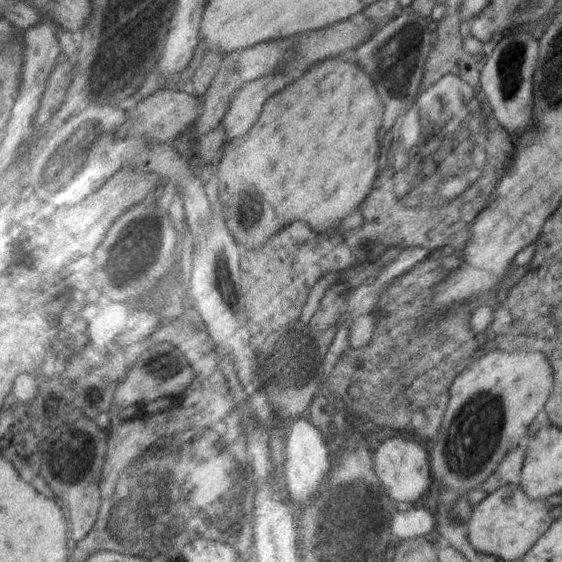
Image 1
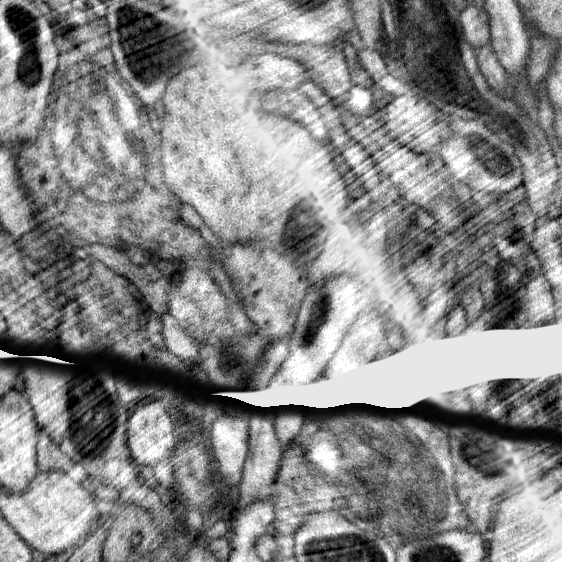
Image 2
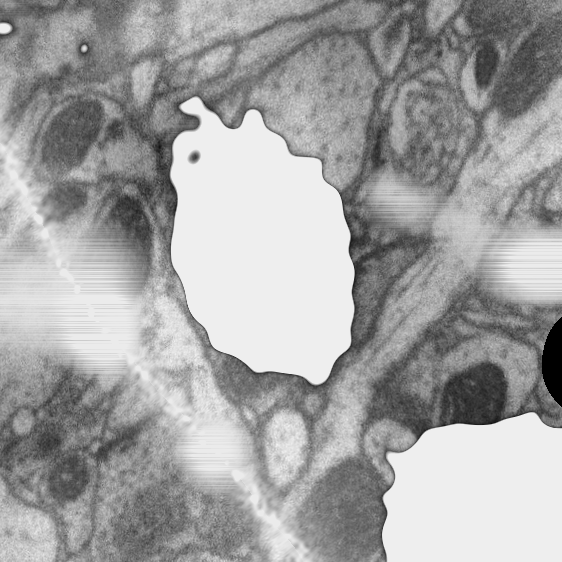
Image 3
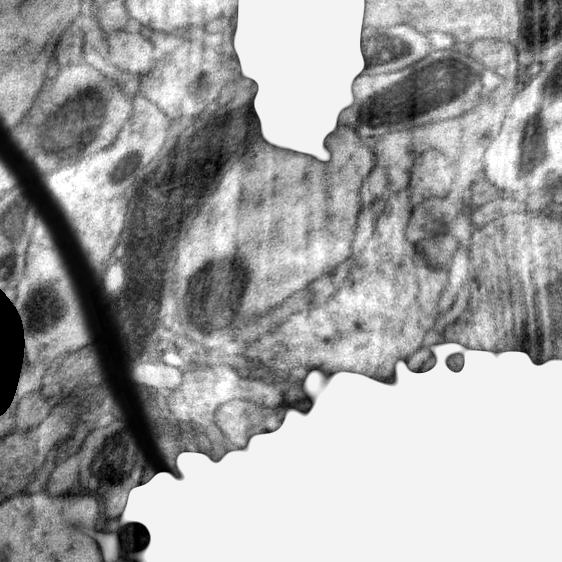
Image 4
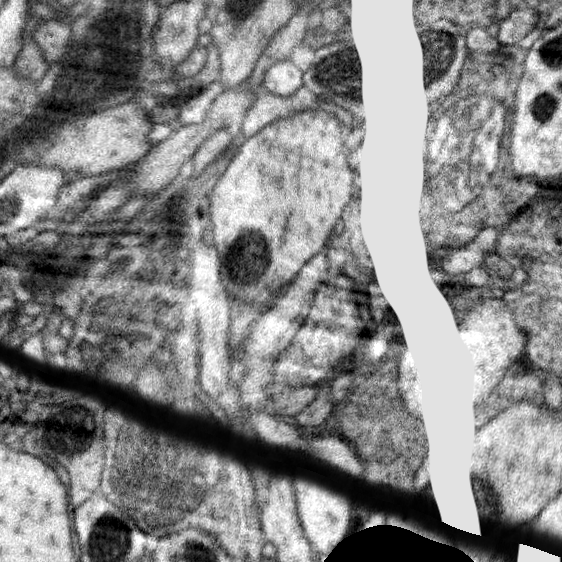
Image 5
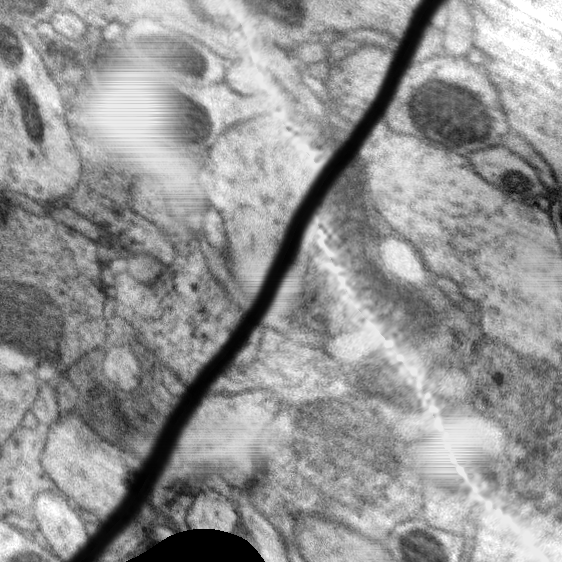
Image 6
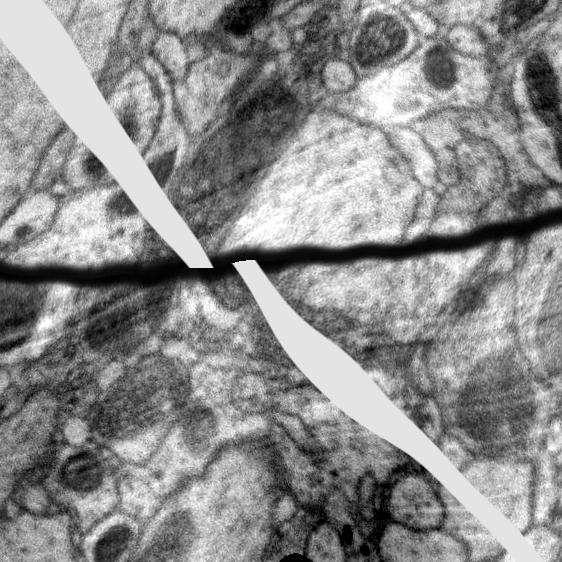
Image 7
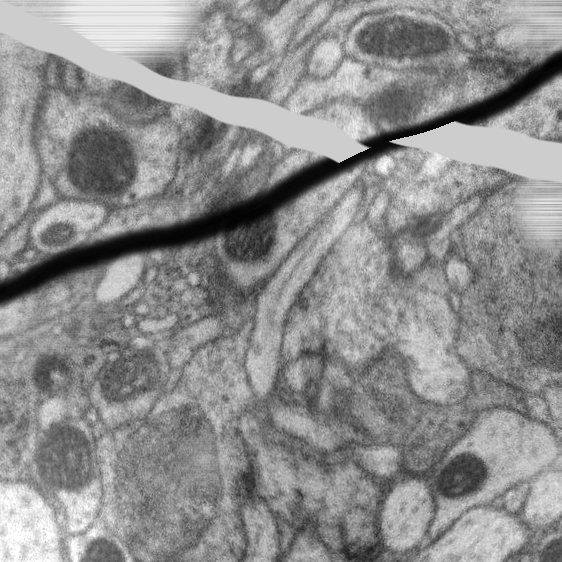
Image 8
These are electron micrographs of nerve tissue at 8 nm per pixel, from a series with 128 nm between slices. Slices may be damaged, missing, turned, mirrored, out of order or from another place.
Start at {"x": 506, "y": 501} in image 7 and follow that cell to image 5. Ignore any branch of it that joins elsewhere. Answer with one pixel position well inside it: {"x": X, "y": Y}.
{"x": 514, "y": 467}

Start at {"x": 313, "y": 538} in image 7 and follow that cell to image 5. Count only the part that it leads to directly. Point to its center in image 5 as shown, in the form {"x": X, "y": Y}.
{"x": 326, "y": 500}

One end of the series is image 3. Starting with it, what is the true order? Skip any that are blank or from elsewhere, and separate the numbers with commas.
3, 1, 2, 5, 8, 6, 4, 7

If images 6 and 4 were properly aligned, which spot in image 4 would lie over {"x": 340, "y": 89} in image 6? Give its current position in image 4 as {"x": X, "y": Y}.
{"x": 215, "y": 76}

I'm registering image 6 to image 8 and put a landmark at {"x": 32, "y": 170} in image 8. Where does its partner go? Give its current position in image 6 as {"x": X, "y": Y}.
{"x": 530, "y": 123}

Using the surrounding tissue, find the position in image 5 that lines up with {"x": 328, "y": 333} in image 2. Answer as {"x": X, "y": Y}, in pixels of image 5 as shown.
{"x": 180, "y": 363}

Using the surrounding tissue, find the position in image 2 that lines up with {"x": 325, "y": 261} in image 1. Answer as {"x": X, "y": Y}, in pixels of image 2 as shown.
{"x": 215, "y": 256}

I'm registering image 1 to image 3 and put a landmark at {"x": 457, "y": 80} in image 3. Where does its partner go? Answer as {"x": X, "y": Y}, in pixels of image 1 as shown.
{"x": 474, "y": 88}

